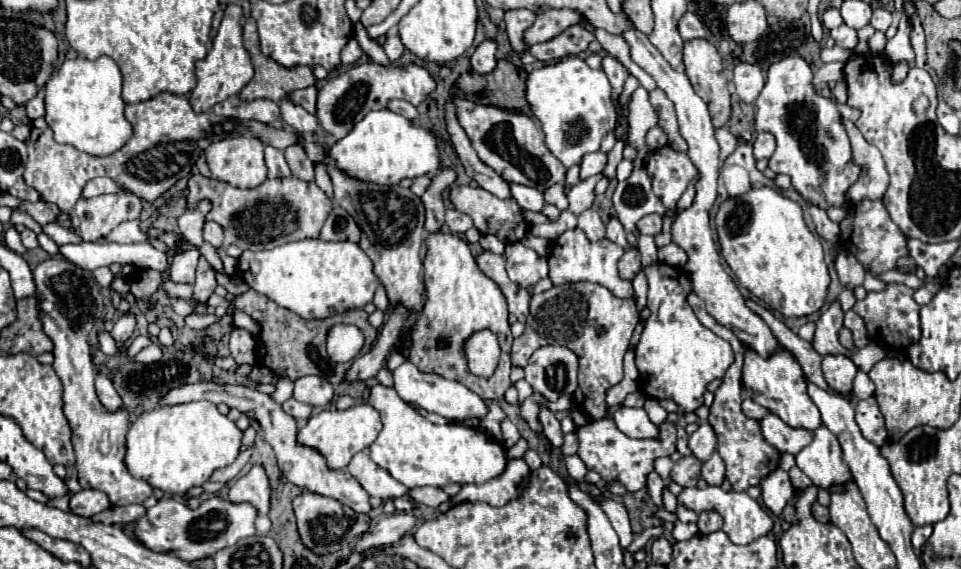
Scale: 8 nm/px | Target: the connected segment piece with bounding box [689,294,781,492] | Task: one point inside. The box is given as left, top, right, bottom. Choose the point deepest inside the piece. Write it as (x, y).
(748, 458)

